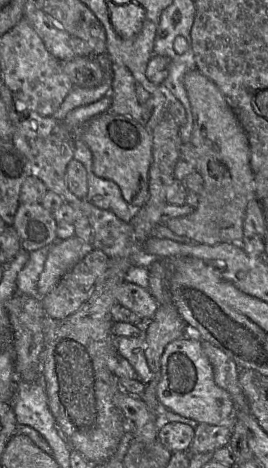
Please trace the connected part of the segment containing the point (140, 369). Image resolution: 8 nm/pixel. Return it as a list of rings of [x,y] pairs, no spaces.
[[[145,331],[137,338],[118,337],[115,338],[115,350],[129,361],[137,373],[138,379],[147,385],[152,380],[152,372],[146,360]]]

